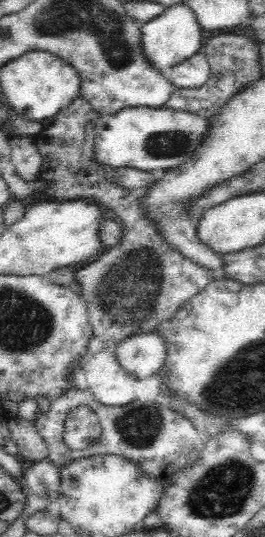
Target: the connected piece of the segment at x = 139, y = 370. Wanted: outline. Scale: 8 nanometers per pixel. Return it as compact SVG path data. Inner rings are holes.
M158 333L128 337L116 347L120 366L136 380L157 376L166 362L166 345Z

